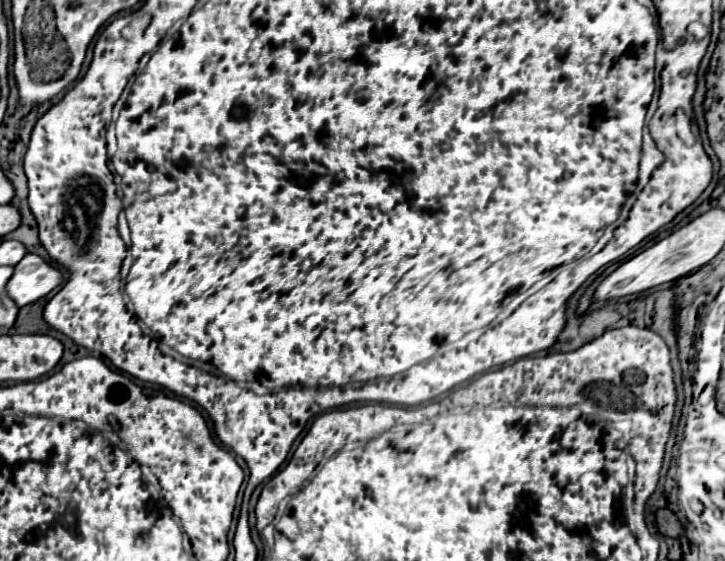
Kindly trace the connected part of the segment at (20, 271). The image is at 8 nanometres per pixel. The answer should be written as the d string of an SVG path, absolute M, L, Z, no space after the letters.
M28 253L22 263L14 267L14 275L8 283L8 295L18 303L18 307L34 303L46 297L62 283L64 275L46 263L40 255Z

